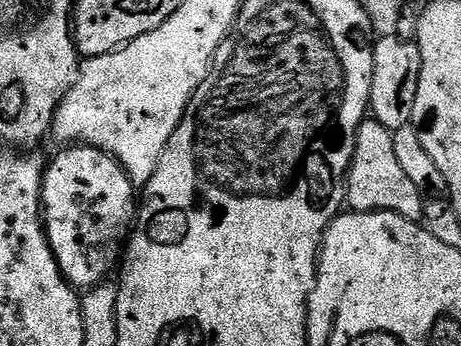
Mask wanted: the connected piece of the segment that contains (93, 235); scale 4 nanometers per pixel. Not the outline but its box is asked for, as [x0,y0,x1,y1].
[42,144,136,290]

